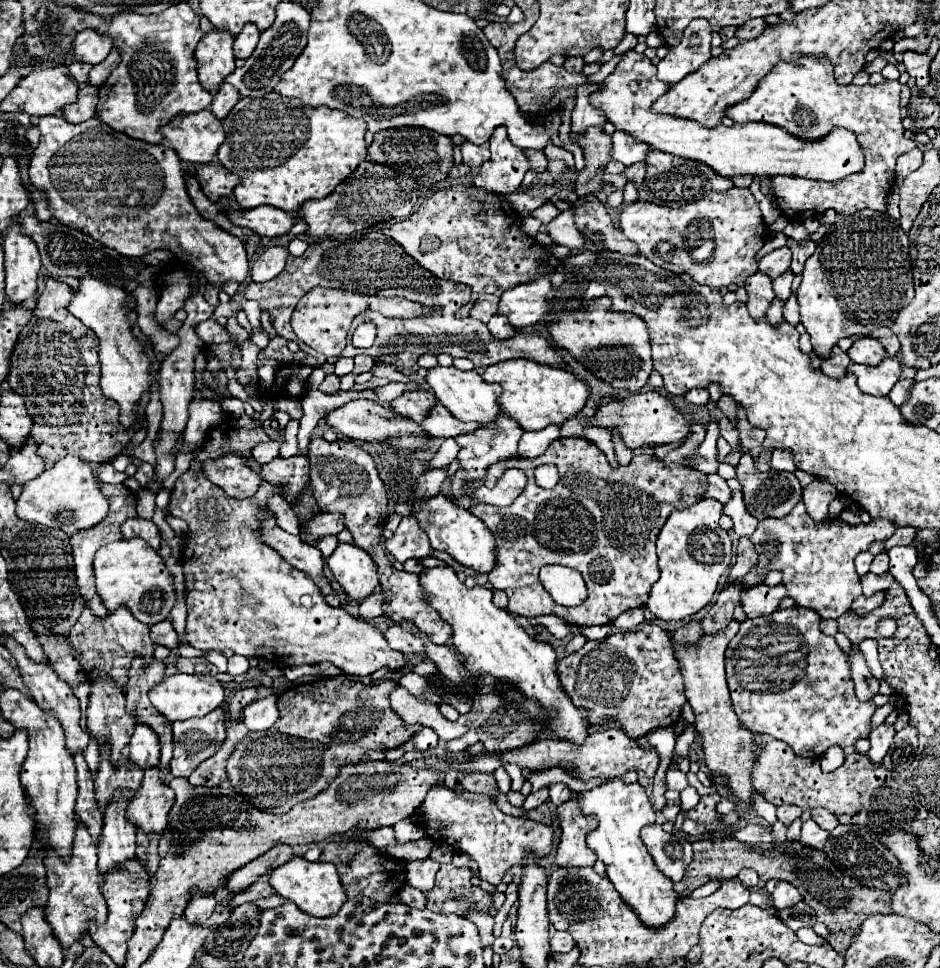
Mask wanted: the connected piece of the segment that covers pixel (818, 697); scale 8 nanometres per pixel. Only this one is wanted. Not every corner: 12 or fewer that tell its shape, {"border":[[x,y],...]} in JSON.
{"border":[[792,606],[726,650],[740,724],[818,758],[870,734],[844,652]]}

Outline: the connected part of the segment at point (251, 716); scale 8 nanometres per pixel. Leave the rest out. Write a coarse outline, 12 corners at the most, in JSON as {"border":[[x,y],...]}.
{"border":[[268,694],[242,712],[252,732],[268,730],[278,720],[276,694]]}

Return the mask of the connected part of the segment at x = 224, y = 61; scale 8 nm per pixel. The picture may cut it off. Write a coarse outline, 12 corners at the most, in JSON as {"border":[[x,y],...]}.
{"border":[[212,30],[196,46],[198,78],[216,90],[236,68],[234,36]]}

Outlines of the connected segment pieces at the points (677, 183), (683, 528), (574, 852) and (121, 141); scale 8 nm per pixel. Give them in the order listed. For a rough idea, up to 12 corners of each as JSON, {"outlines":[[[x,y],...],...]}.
{"outlines":[[[658,150],[646,158],[640,200],[680,208],[730,178]],[[722,504],[668,516],[646,604],[682,620],[712,600],[732,560]],[[576,800],[558,806],[560,868],[594,866],[596,854],[584,836],[588,822],[580,818]],[[40,118],[30,182],[58,222],[158,248],[232,300],[244,242],[198,214],[180,158],[96,118]]]}

